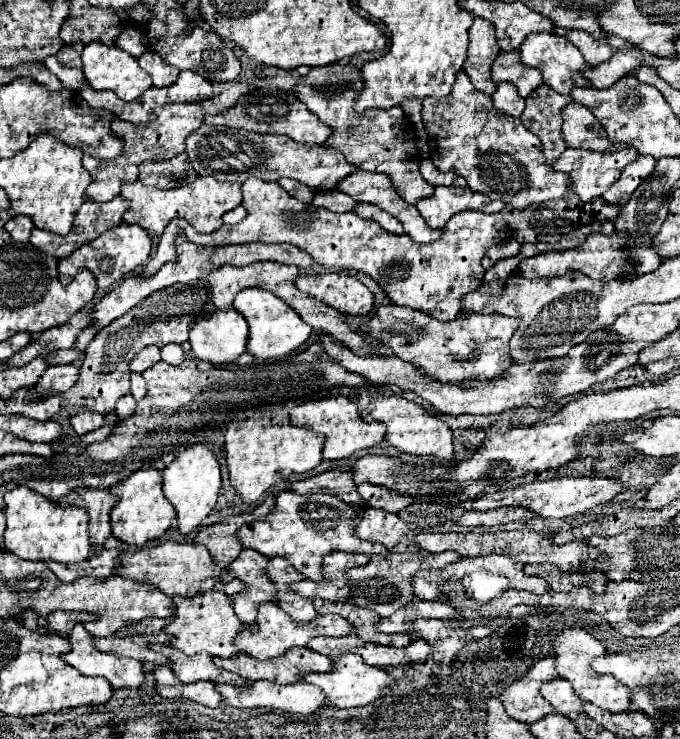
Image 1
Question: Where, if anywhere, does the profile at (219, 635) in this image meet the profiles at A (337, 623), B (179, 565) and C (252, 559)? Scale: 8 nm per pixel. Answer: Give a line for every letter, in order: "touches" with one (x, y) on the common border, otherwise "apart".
A: touches (235, 638)
B: touches (201, 593)
C: touches (234, 609)

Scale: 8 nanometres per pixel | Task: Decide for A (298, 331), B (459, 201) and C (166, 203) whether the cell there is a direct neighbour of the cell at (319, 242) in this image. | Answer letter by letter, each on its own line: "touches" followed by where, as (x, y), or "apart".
A: apart
B: touches (460, 211)
C: touches (191, 225)

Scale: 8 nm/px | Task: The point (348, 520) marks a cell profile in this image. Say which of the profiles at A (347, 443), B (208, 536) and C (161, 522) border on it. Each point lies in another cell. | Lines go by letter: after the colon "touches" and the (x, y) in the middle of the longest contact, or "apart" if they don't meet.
A: apart
B: touches (238, 539)
C: apart

